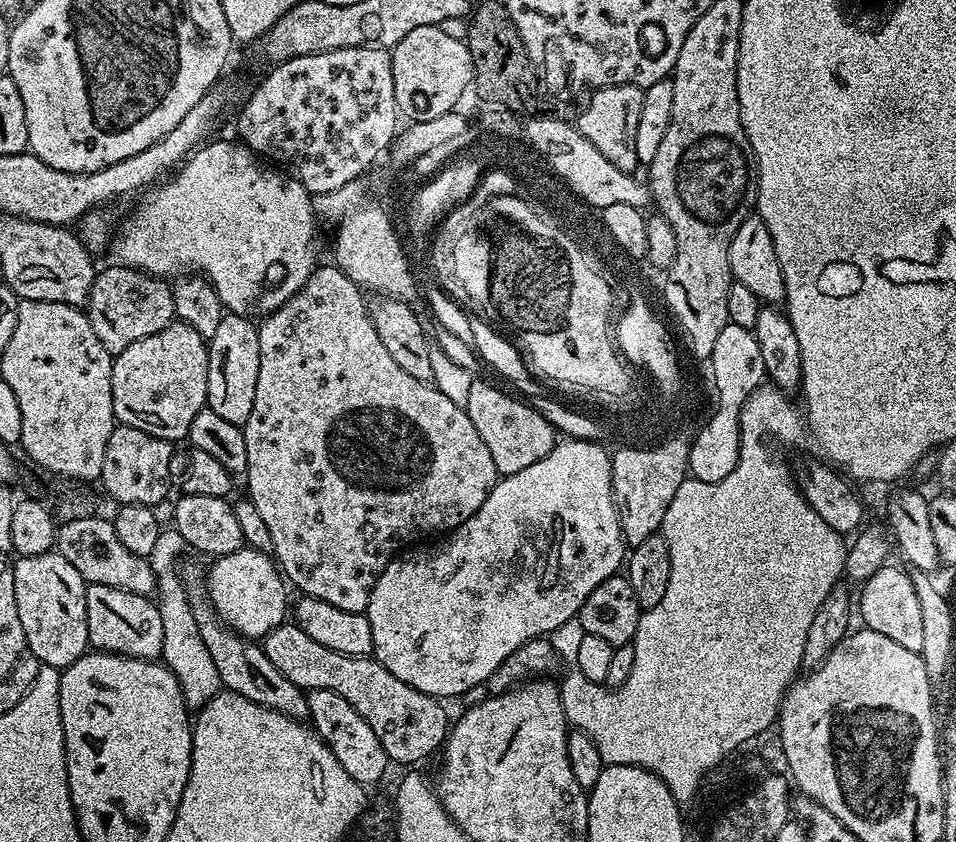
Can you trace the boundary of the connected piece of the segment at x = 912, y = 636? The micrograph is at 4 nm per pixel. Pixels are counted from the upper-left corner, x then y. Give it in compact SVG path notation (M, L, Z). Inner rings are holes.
M889 562L883 568L879 568L868 581L863 583L860 592L860 600L858 596L858 616L862 621L863 627L874 630L878 634L882 634L886 638L890 638L893 642L898 642L898 646L906 646L906 650L914 650L921 653L923 650L922 636L922 613L921 603L918 602L917 591L914 590L914 582L911 575L907 571L905 573L900 568L895 568L895 563Z

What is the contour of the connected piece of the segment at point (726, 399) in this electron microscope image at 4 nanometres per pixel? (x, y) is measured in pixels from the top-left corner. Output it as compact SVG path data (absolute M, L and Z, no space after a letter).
M728 324L723 327L717 341L714 342L708 366L710 366L716 390L716 410L689 443L688 472L698 481L720 482L738 464L741 448L741 408L746 398L754 389L761 387L766 378L762 350L758 347L755 333L737 324Z

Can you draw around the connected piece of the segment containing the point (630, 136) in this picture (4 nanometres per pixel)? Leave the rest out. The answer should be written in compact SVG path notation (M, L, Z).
M619 84L618 86L597 88L589 96L592 97L589 98L588 105L581 110L580 117L574 120L575 128L594 144L595 149L602 154L602 158L614 162L614 166L618 166L618 170L635 173L636 168L638 168L638 161L634 150L634 137L638 135L638 118L642 114L644 89L633 84Z

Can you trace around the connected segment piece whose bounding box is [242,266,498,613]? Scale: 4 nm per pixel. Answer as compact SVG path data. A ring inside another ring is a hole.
M317 267L310 279L287 302L267 313L261 320L264 321L259 321L258 324L258 390L254 390L254 410L250 410L250 418L242 426L246 438L248 467L247 499L254 502L261 518L266 521L272 543L271 555L287 583L293 589L297 588L297 593L322 598L322 602L330 602L330 606L338 606L338 610L367 613L370 594L393 556L425 538L451 532L473 516L482 502L486 502L498 479L494 458L490 458L486 442L482 442L478 430L474 430L474 422L470 422L464 409L454 406L454 402L450 402L446 394L439 392L435 384L418 382L418 378L406 374L406 370L401 370L394 363L394 358L390 358L386 346L382 346L378 339L378 330L374 330L365 293L341 268Z

